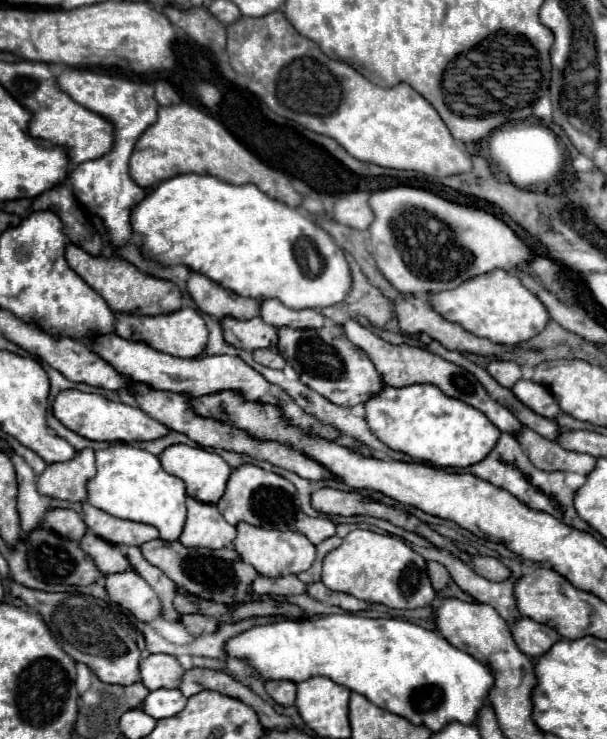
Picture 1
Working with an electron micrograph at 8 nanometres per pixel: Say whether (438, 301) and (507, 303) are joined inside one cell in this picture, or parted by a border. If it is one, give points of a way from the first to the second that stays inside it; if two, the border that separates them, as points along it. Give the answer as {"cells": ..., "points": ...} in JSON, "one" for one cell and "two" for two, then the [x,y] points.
{"cells":"one","points":[[472,303],[494,296]]}

